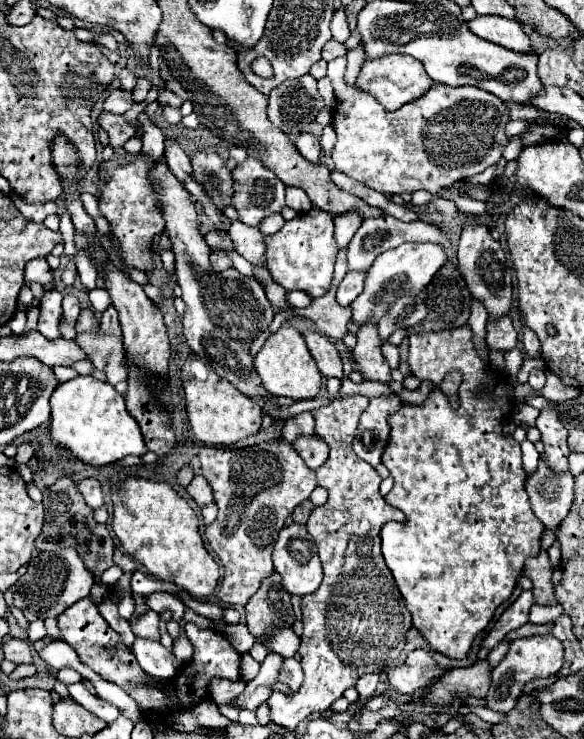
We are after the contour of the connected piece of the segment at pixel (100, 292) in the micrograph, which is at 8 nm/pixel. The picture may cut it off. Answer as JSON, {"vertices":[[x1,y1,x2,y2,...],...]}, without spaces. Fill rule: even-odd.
{"vertices":[[95,288,88,292,89,301,91,307,96,310,96,312,102,312,106,306,113,305,110,296,108,296,108,291,104,289]]}

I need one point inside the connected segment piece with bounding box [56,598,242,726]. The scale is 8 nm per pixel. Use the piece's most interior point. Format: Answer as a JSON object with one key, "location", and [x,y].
{"location":[98,646]}

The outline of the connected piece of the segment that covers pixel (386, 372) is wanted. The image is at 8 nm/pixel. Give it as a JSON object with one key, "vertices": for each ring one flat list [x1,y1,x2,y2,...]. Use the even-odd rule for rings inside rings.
{"vertices":[[370,322,358,332,358,344,352,350,352,354,354,354,354,360,356,360,360,374,366,380,390,384,390,380,392,380,390,366,386,364,386,360,380,352,380,346,382,346,382,340,378,338,376,324]]}

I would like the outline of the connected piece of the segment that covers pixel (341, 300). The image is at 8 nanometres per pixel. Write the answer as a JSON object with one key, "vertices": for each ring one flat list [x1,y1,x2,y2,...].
{"vertices":[[346,274,344,280,338,286,338,304,340,306,348,306,350,300,354,300,358,296,358,292,362,292,362,284,364,284,364,274]]}

